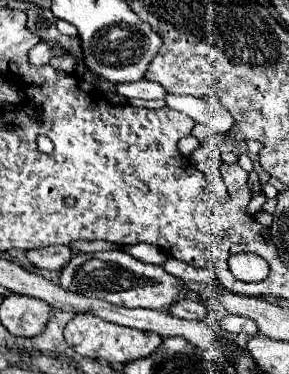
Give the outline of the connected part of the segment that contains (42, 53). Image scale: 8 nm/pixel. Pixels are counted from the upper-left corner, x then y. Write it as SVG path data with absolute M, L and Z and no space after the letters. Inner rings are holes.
M38 42L32 50L28 53L29 61L34 65L48 64L46 58L52 58L52 52L50 52L50 46L46 42Z

